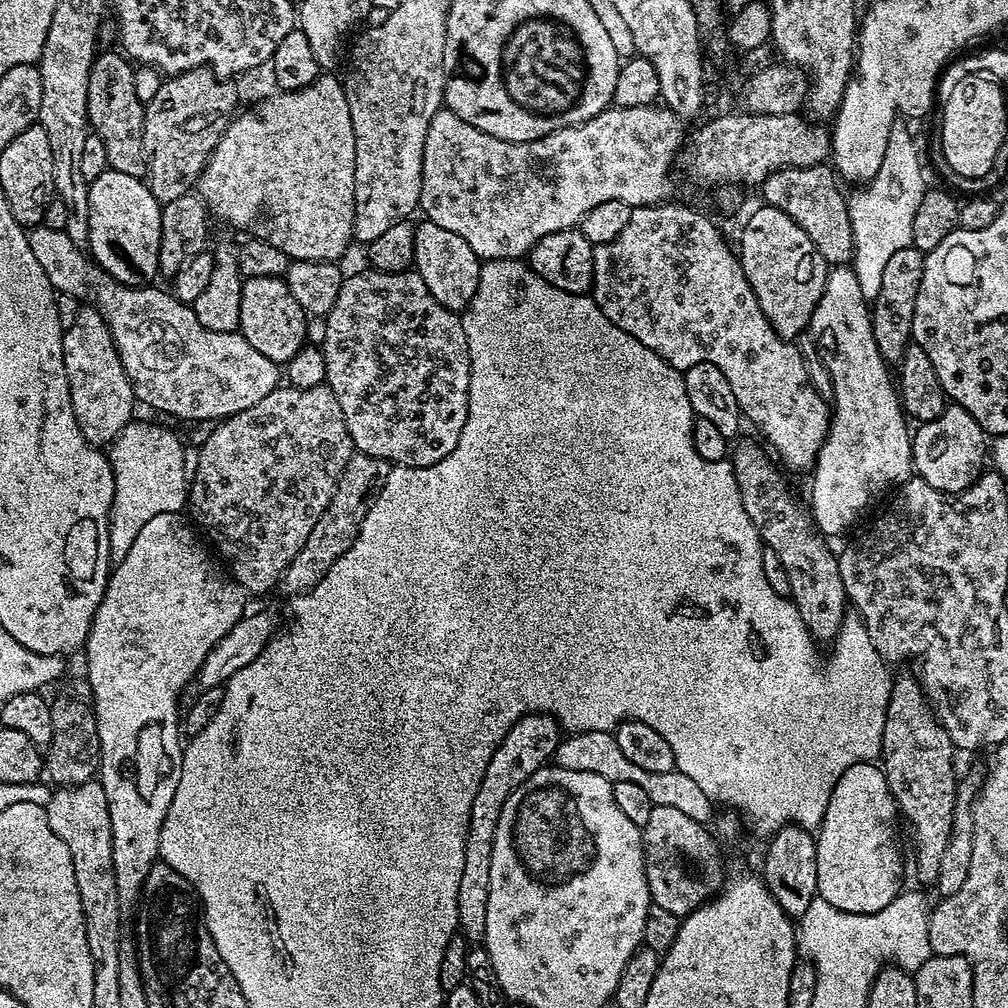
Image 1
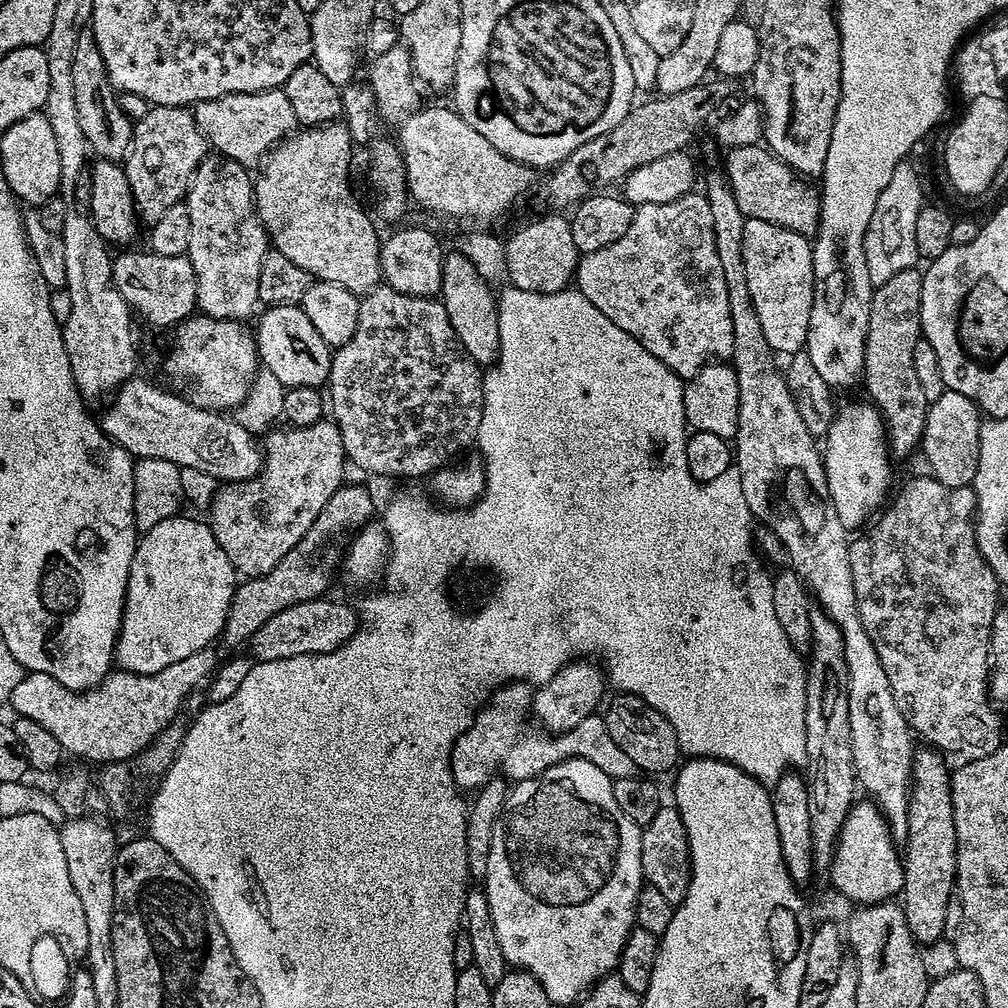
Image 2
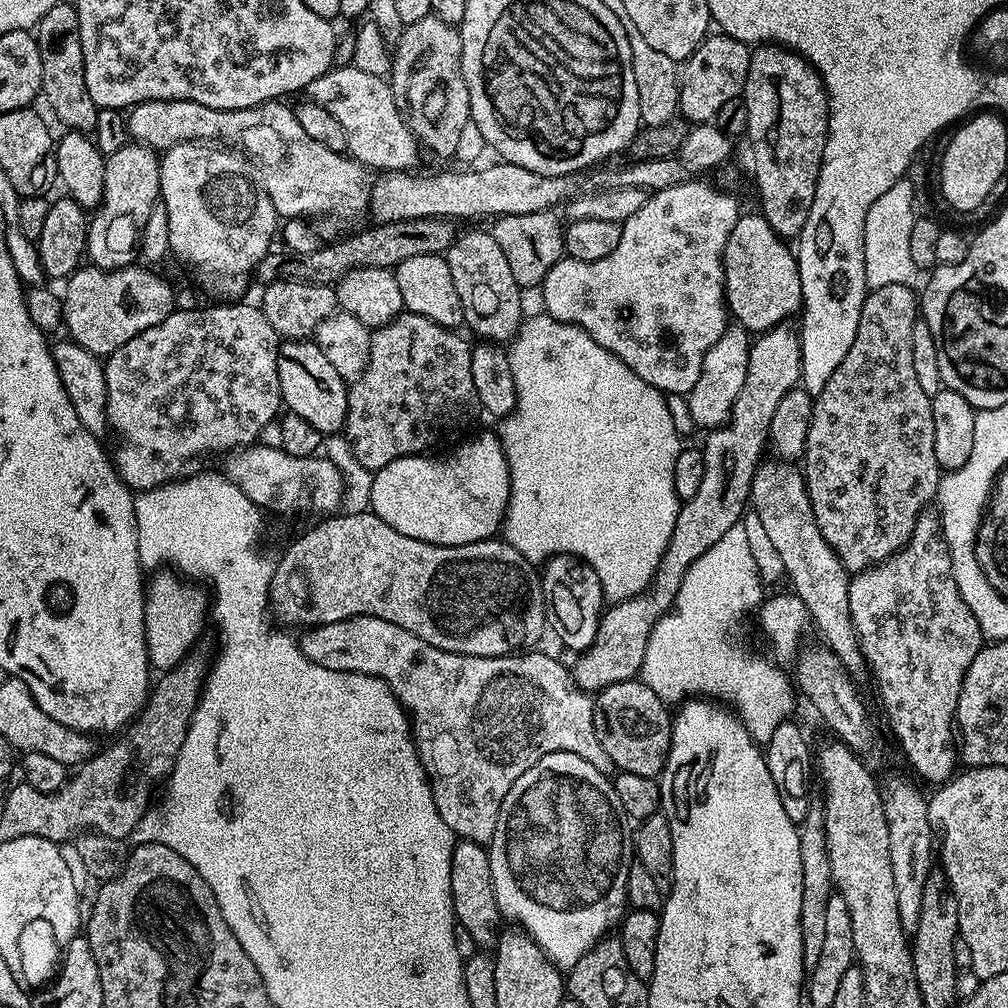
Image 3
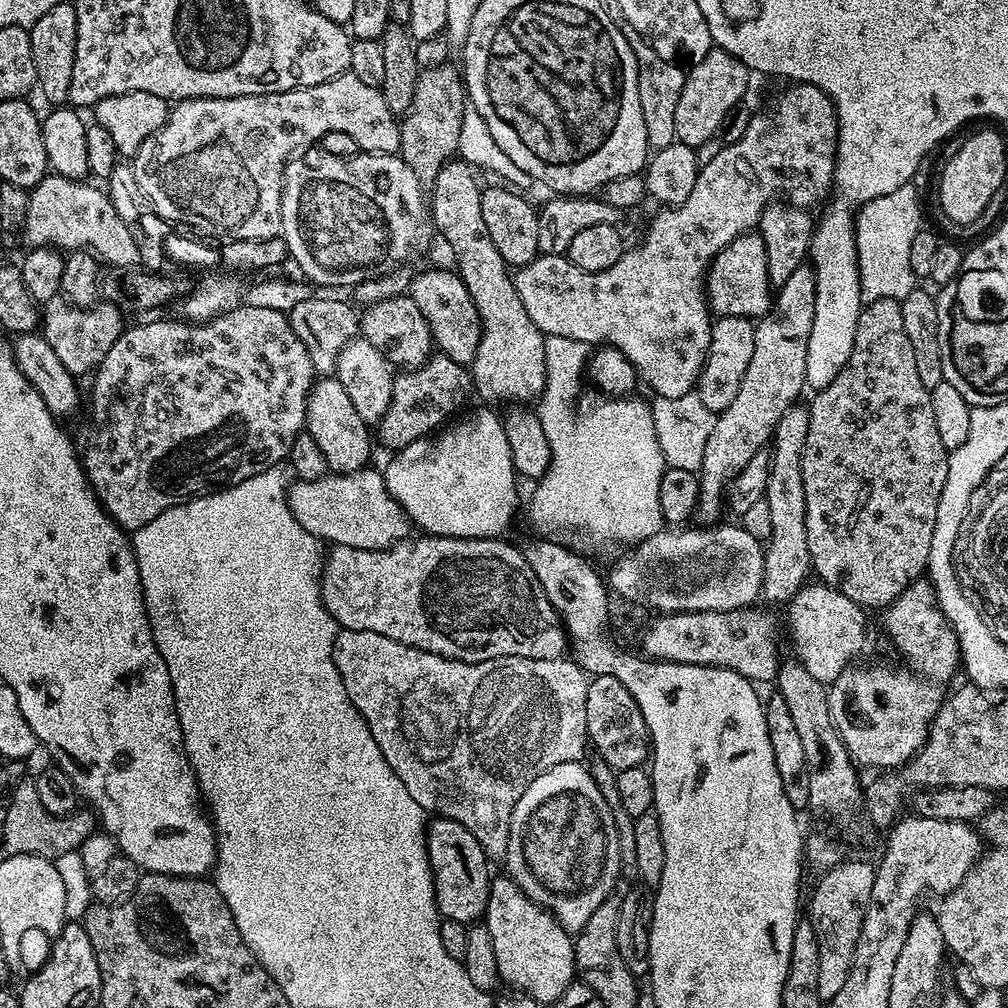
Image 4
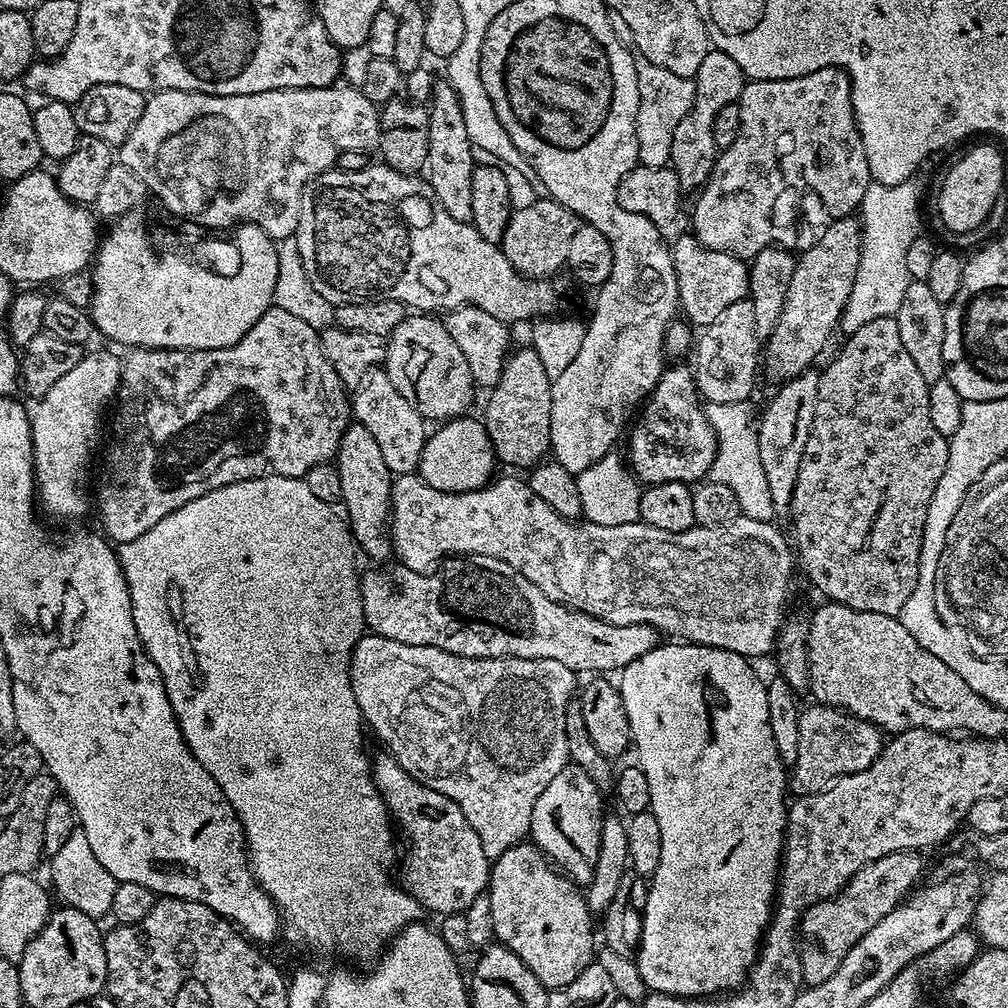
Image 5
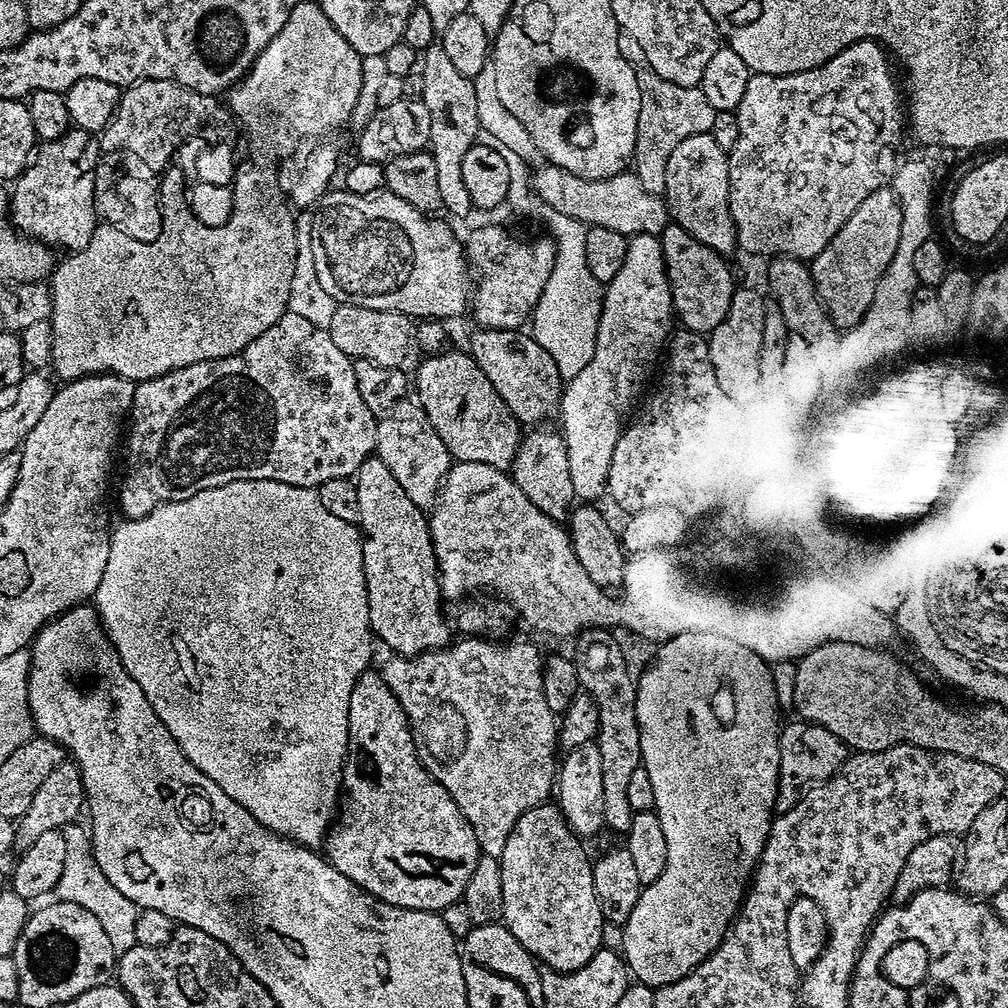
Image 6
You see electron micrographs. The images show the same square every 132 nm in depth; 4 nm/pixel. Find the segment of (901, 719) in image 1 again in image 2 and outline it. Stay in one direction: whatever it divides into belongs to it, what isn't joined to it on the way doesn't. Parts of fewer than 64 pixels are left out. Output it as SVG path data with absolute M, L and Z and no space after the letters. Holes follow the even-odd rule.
M928 746L921 749L921 752L919 749L912 757L912 787L908 794L908 838L902 844L904 865L902 907L906 926L917 945L927 946L937 943L944 936L946 906L950 903L956 888L956 831L950 769L939 752Z

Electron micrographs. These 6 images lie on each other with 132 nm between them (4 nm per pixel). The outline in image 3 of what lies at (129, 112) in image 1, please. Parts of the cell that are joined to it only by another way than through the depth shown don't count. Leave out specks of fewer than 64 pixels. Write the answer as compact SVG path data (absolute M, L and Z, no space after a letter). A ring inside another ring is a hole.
M62 2L46 14L36 25L35 37L42 54L42 100L52 107L52 112L73 132L91 133L96 127L98 111L90 90L86 90L86 74L82 62L82 42L78 30L78 14L72 2Z

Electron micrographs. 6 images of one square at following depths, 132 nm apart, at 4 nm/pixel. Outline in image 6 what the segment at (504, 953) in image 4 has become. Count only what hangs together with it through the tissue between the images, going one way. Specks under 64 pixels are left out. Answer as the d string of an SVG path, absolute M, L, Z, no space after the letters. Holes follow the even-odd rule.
M545 802L540 807L532 808L526 814L522 814L522 818L518 818L514 830L506 838L506 850L502 850L502 854L498 857L500 869L502 870L502 910L504 911L502 923L508 927L510 934L514 934L514 938L519 944L531 954L533 960L539 962L545 969L561 974L576 972L582 966L586 966L586 962L590 962L590 958L594 958L594 954L600 951L605 943L604 928L606 929L606 921L602 910L598 906L598 898L596 897L596 883L592 877L594 864L591 859L588 861L588 852L580 844L583 844L581 837L577 836L564 823L564 815L561 814L559 807L555 803Z

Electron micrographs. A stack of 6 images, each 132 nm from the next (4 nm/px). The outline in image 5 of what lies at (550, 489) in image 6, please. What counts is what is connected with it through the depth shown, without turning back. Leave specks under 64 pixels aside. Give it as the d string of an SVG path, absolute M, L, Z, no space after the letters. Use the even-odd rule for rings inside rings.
M525 346L511 353L504 361L504 369L495 388L487 393L488 405L482 421L489 434L495 459L502 465L517 464L523 470L531 470L549 455L550 398L552 397L550 369L542 366L542 358L535 348Z

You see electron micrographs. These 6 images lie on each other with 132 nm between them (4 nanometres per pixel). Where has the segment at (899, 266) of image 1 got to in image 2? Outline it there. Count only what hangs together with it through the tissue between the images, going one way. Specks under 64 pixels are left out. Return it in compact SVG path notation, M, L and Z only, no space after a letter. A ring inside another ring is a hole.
M907 268L887 282L875 285L870 302L862 385L868 391L867 399L884 419L888 447L893 457L908 456L920 448L930 403L914 375L914 342L922 339L920 307L923 281L923 275L916 268Z

